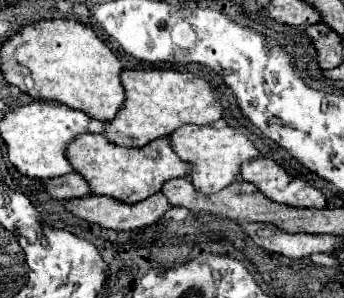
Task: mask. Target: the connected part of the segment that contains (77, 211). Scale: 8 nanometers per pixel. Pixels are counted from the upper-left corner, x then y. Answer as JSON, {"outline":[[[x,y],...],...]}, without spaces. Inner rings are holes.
{"outline":[[[162,192],[132,206],[116,202],[108,196],[84,196],[66,200],[64,208],[76,218],[82,218],[90,224],[100,224],[110,230],[128,232],[154,224],[170,208],[170,202],[164,198]]]}

